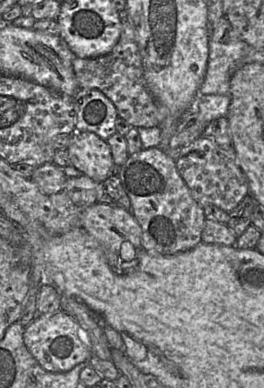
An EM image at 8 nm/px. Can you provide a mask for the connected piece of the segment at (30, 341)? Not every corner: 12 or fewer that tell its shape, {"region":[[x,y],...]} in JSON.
{"region":[[62,310],[37,315],[23,341],[49,372],[92,355],[79,324]]}

